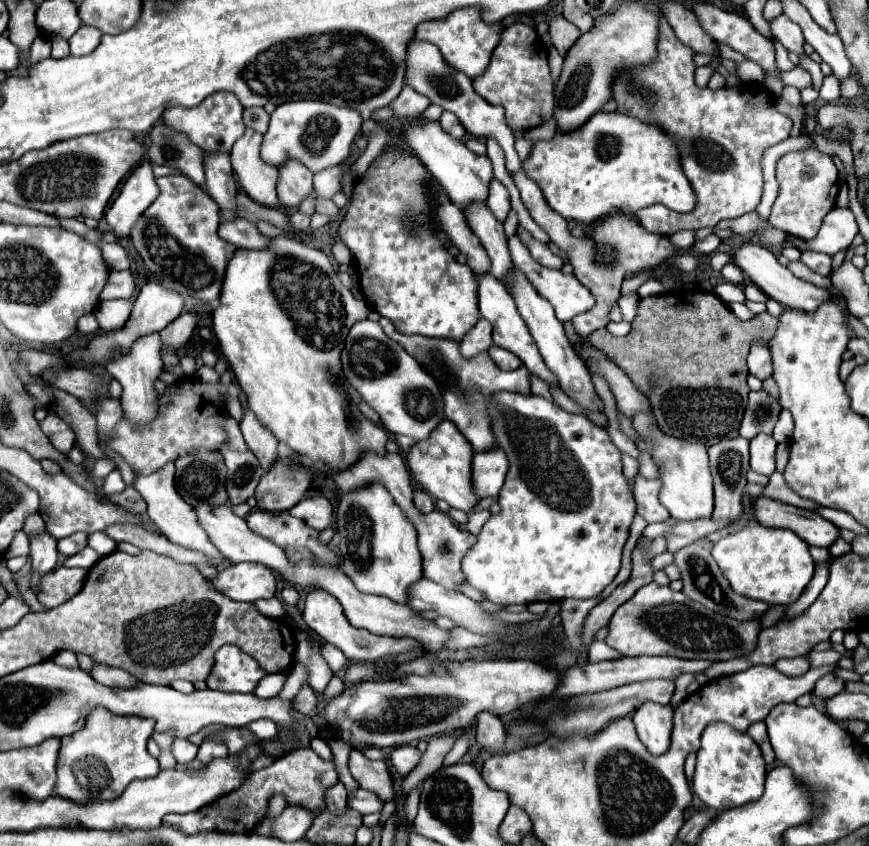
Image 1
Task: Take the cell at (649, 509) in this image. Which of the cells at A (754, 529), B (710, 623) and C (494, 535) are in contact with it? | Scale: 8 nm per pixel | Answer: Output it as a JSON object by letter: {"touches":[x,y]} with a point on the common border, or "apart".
{"A":"apart","B":"apart","C":{"touches":[634,500]}}

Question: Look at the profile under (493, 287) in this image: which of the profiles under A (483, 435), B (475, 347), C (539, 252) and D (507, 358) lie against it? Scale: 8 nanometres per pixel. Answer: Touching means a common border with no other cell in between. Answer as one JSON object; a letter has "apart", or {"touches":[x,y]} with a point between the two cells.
{"A":{"touches":[527,368]},"B":{"touches":[492,327]},"C":"apart","D":{"touches":[509,351]}}

